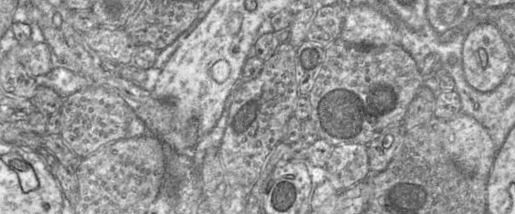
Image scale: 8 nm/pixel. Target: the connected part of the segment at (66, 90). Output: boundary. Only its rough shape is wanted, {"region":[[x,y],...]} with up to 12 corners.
{"region":[[63,66],[35,77],[63,99],[93,86],[88,78]]}

